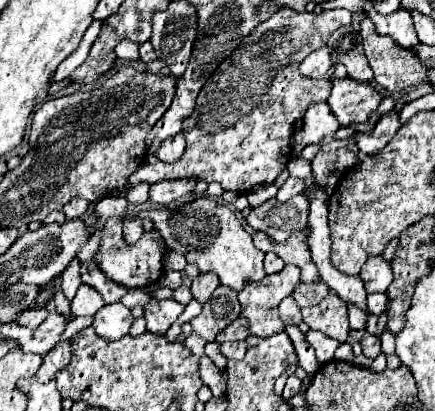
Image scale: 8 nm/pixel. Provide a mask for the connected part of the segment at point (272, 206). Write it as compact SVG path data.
M303 194L289 201L279 202L275 197L263 205L251 209L247 215L247 225L253 231L261 231L279 243L285 243L293 231L308 226L309 202Z

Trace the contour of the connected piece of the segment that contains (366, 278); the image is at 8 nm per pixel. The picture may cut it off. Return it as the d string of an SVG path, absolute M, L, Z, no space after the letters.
M383 255L369 257L359 275L365 283L367 293L385 293L393 281L391 263L387 259L383 259Z

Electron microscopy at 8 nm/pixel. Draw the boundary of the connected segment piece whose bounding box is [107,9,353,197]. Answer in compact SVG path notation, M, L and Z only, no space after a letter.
M279 9L271 19L263 21L247 37L243 37L239 49L235 49L203 85L191 117L187 117L187 121L183 123L183 135L187 139L183 157L175 163L164 163L154 155L146 155L143 157L143 165L139 165L139 169L131 173L131 181L127 181L127 189L115 189L115 193L107 193L107 197L109 195L125 197L139 183L153 185L165 179L181 179L181 177L199 177L201 181L207 183L217 181L225 191L237 191L237 193L247 193L249 189L261 183L273 183L289 163L291 135L293 135L295 121L305 115L309 103L327 101L331 93L329 81L303 77L299 73L299 65L309 53L323 47L333 31L337 31L341 25L347 25L351 21L353 21L353 13L347 9L321 11L321 15Z

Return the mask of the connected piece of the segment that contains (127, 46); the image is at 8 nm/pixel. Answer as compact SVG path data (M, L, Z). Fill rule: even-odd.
M121 41L117 47L115 47L115 53L119 59L123 61L139 61L139 45L131 43L131 41Z

